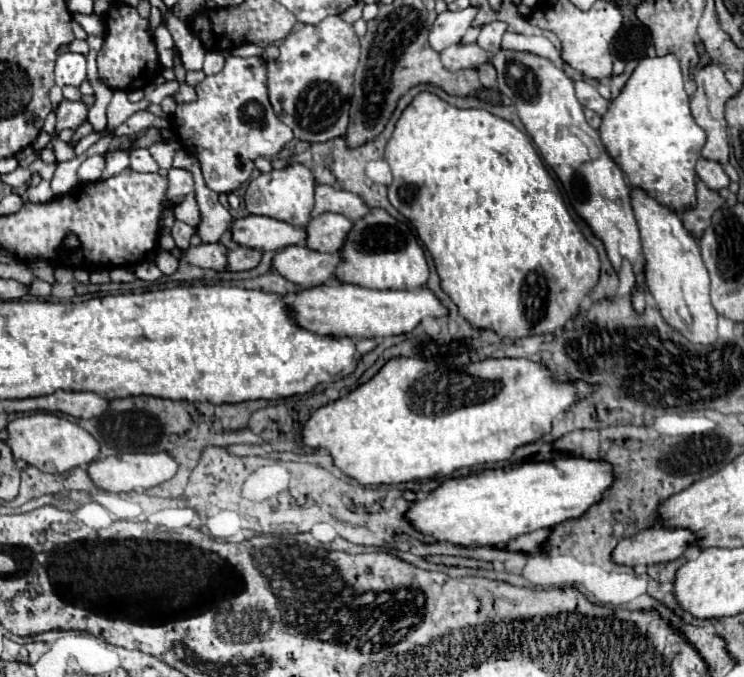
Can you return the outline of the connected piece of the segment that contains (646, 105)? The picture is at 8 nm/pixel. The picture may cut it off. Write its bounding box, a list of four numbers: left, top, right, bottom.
[599,55,705,213]

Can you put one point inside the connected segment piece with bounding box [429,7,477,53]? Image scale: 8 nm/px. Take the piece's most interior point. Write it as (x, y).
(448, 29)

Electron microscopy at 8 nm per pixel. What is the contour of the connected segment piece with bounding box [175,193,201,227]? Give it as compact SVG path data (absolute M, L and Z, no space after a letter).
M193 193L189 197L185 197L185 201L181 205L177 205L175 217L181 221L189 221L189 225L197 227L197 217L201 217L201 215L197 213L197 201L193 201Z

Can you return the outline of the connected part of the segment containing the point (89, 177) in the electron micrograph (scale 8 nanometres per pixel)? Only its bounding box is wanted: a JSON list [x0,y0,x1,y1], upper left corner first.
[79,155,105,183]

